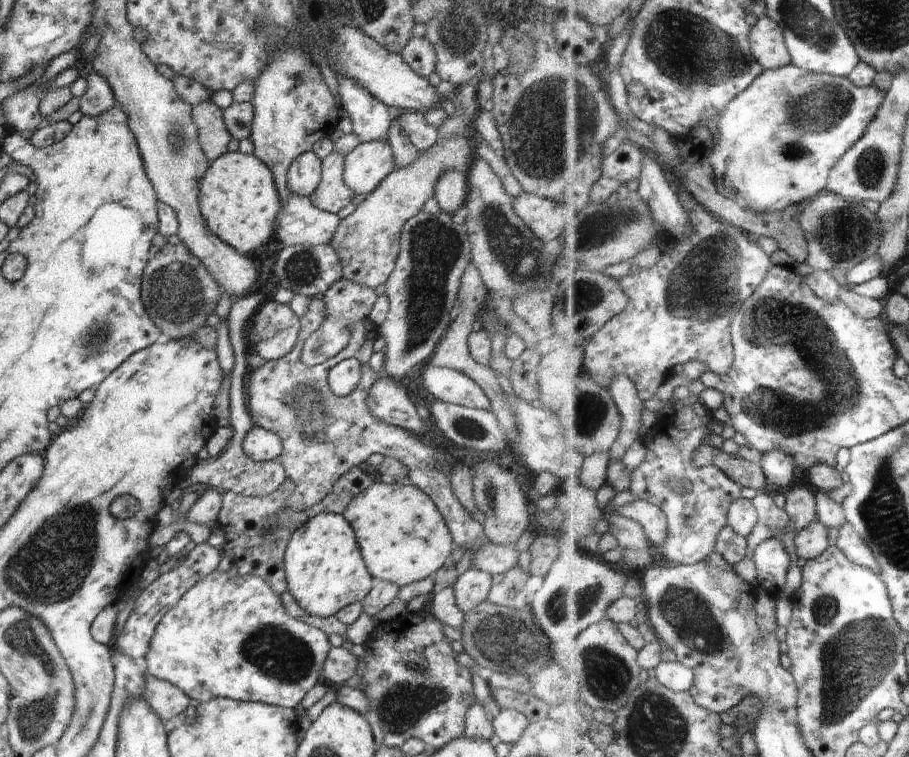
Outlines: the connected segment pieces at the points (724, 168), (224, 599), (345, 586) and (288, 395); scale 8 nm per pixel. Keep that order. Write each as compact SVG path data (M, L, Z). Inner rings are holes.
M793 62L779 69L765 69L728 106L720 128L720 144L713 148L711 161L718 190L746 210L782 212L796 202L814 198L828 186L830 170L866 133L882 108L887 94L876 84L859 87L850 77L813 73Z
M216 570L187 589L177 605L160 619L143 668L201 703L222 697L295 709L308 691L322 681L323 662L332 647L328 637L323 630L290 616L264 579L238 574L228 578L227 572Z
M314 515L294 531L284 553L287 591L303 611L315 617L331 617L345 606L361 603L378 583L367 569L355 530L342 515Z
M316 296L310 298L310 305L304 315L300 319L300 332L296 346L288 351L284 357L276 360L266 361L259 368L255 368L250 374L250 384L248 384L248 407L250 418L253 423L269 430L278 436L282 443L283 449L279 456L280 464L284 467L286 476L293 486L294 492L288 497L287 507L293 509L305 509L312 505L318 504L324 497L336 486L339 478L348 472L352 467L358 467L359 464L366 461L371 454L382 454L385 457L392 457L399 460L410 472L412 484L423 490L438 507L440 514L444 517L448 525L450 534L455 542L455 548L466 546L466 550L471 552L477 551L486 541L483 526L475 521L471 514L458 502L456 496L452 492L451 482L447 477L444 469L437 465L437 455L439 451L427 446L420 441L418 436L405 431L400 426L385 423L383 420L377 419L370 414L367 405L368 389L374 384L374 381L382 376L380 372L373 372L368 365L370 356L374 353L372 346L375 339L379 336L379 326L374 324L370 319L366 318L361 321L346 325L346 330L350 332L348 346L333 356L329 362L322 363L313 367L306 366L300 360L303 342L310 336L324 320L324 301ZM357 357L361 364L361 379L359 383L345 397L338 397L332 393L328 386L327 376L328 370L338 364L343 359Z

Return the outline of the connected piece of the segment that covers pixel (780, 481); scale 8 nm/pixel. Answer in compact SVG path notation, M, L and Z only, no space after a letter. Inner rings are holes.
M772 449L760 452L760 463L771 483L772 489L788 488L794 482L796 467L799 466L794 455L784 449Z

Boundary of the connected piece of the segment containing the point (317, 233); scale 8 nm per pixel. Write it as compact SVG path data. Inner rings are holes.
M290 193L287 203L276 218L276 237L284 247L304 245L315 247L328 244L341 218L316 208L309 197Z

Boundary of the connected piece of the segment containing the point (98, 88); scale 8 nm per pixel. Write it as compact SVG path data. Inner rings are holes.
M85 68L85 74L88 90L81 96L79 110L83 116L100 116L115 105L114 93L110 85L94 70Z

